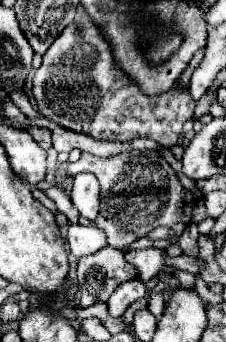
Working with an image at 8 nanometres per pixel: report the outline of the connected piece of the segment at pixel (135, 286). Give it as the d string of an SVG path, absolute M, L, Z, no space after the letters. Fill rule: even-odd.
M128 280L124 284L120 284L116 288L116 292L112 292L112 296L108 298L108 312L112 316L122 316L126 312L126 308L138 300L146 296L146 286L140 282L140 280Z

